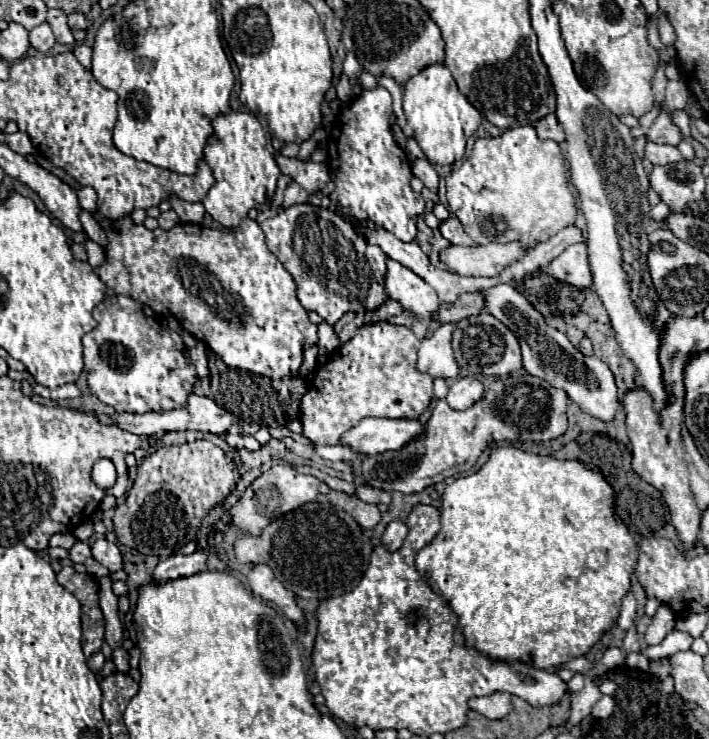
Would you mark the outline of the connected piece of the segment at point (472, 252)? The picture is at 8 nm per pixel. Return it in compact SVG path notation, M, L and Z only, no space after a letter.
M510 242L470 248L448 246L440 252L438 258L458 276L496 276L522 254L524 248L518 242Z

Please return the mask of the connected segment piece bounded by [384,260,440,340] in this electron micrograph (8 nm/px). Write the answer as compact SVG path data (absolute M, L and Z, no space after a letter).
M388 260L388 272L384 280L384 290L390 300L398 300L406 310L410 310L418 322L412 324L412 332L418 340L426 336L434 314L440 308L440 298L418 274L402 266L396 260Z

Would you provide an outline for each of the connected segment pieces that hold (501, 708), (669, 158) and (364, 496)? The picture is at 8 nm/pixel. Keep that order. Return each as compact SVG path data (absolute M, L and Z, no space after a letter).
M494 692L482 698L470 698L468 706L486 718L504 718L512 710L510 694L504 694L504 692Z
M646 142L646 158L652 164L672 164L680 160L680 152L674 146L666 146L666 144L654 144L654 142Z
M358 486L356 498L360 498L362 502L368 502L368 504L390 504L392 502L388 492L372 488L372 486Z

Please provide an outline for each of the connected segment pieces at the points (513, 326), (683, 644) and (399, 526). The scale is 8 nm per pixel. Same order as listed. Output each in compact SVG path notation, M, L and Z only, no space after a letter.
M498 284L494 288L482 290L486 298L486 312L496 316L500 322L504 322L516 336L522 346L522 360L524 368L528 374L538 376L546 382L550 382L554 388L560 388L568 394L572 402L576 402L586 414L600 418L604 422L612 422L616 416L616 410L620 406L618 402L618 388L612 378L610 368L594 358L594 356L584 356L578 348L570 344L566 334L558 332L556 328L552 330L546 320L534 310L534 306L510 284Z
M674 630L670 632L662 644L658 646L648 646L644 650L644 654L650 658L650 660L656 660L656 658L666 658L674 652L680 652L680 650L688 650L692 646L692 636L688 632Z
M394 520L394 522L390 522L390 524L386 526L386 532L384 532L384 536L382 536L382 544L386 546L388 552L396 552L396 550L402 546L406 534L408 534L406 524L400 522L400 520Z

